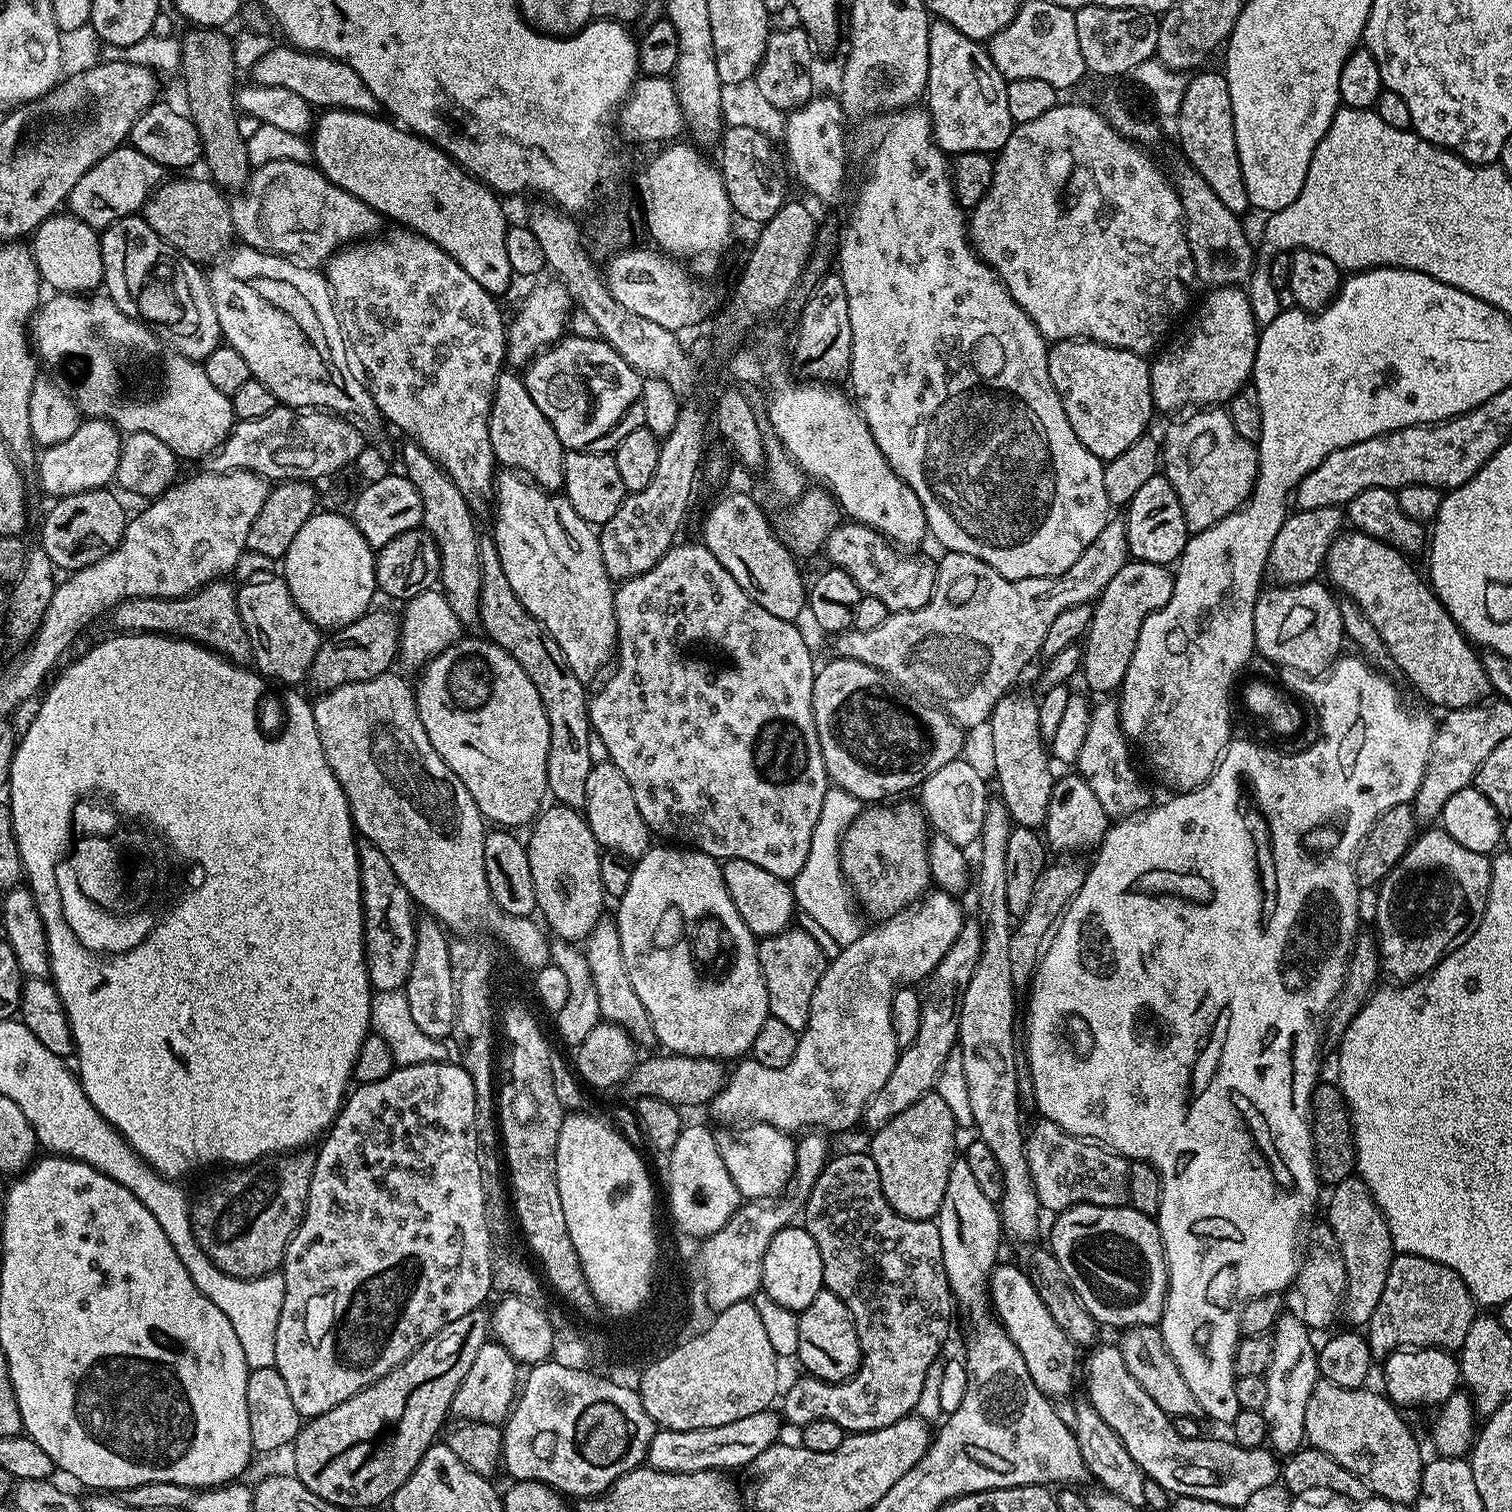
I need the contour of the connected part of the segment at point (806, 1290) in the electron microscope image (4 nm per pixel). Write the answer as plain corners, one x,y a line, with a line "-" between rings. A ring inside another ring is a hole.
789,1226
778,1230
766,1246
766,1256
762,1258
762,1278
760,1286
778,1306
786,1306
794,1313
803,1312
825,1287
826,1277
822,1270
822,1254
818,1254
818,1242
802,1226

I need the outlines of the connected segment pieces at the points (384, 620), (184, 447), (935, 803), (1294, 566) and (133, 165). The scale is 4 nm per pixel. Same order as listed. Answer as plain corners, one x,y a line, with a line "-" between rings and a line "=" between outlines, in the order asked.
369,610
363,616
359,616
353,624
347,624
345,628
337,628
331,633
329,638
321,639
320,649
312,663
312,670
308,673
307,683
312,683
317,688
317,693
323,694
334,690
343,684
350,682
366,682
370,678
378,678
389,671
392,663
397,663
398,651
400,648
400,621
397,613
376,612
=
56,294
53,297
53,300
45,299
39,305
38,311
30,321
31,347
34,349
41,365
46,366
46,364
49,364
52,368
60,368
64,363
68,363
72,367
72,372
76,375
74,399
76,407
80,409
81,413
93,420
108,420
110,423
115,424
117,429
124,434
129,432
154,434
154,438
160,439
161,442
166,442
166,446
170,446
170,450
181,461
200,460
203,456
204,459
211,457
212,453
223,444
225,438
232,433
234,417
232,415
231,399
226,394
222,394
222,390
214,390
214,386
210,386
210,378
206,378
203,363
190,360
169,348
168,345
163,344
147,326
140,324
126,314
122,314
122,310
118,310
118,306
106,294
=
965,758
946,762
942,770
934,770
918,789
918,803
924,810
924,819
940,836
950,838
950,842
961,846
975,845
983,829
983,818
988,811
990,794
980,777
980,772
=
1319,508
1318,510
1296,510
1285,519
1274,546
1270,546
1267,571
1280,586
1310,584
1321,575
1328,557
1328,550
1337,536
1341,535
1346,516
1340,508
=
121,146
106,154
106,158
90,166
90,170
78,178
68,196
66,208
71,215
86,222
86,226
103,230
122,218
139,213
161,183
162,169
159,164
134,147

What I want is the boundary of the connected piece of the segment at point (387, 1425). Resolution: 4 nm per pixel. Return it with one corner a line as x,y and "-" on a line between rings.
478,1307
448,1323
389,1375
365,1388
368,1400
376,1396
376,1404
384,1408
384,1412
380,1412
380,1416
384,1416
384,1436
380,1436
380,1428
376,1428
376,1456
332,1452
336,1444
332,1444
332,1440
320,1444
320,1436
316,1436
316,1444
312,1444
312,1436
308,1436
308,1429
303,1425
300,1431
304,1436
299,1433
292,1443
293,1473
308,1490
342,1510
368,1508
389,1501
405,1484
422,1454
439,1437
442,1424
451,1413
453,1396
475,1355
488,1342
490,1331
491,1313

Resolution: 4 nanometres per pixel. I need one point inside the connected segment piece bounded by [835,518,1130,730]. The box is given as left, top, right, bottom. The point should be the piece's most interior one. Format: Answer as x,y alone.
965,648

